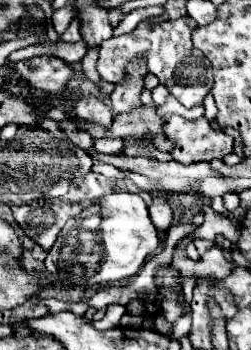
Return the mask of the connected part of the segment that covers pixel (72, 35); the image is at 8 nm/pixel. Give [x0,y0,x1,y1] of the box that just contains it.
[61,17,83,43]

